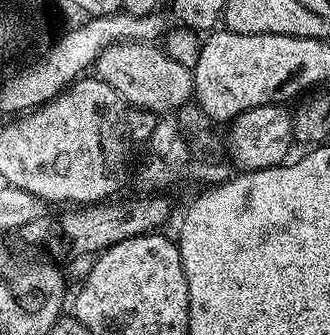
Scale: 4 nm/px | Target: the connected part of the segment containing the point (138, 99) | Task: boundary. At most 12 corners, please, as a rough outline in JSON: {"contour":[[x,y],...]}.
{"contour":[[123,40],[94,72],[127,104],[171,113],[193,69],[152,42]]}

